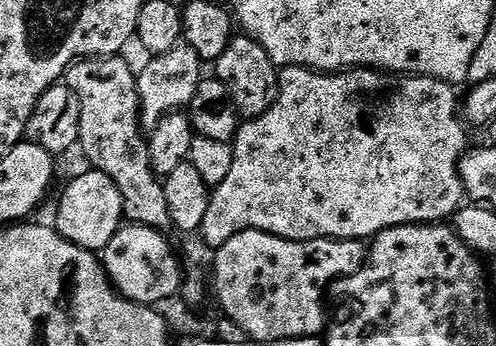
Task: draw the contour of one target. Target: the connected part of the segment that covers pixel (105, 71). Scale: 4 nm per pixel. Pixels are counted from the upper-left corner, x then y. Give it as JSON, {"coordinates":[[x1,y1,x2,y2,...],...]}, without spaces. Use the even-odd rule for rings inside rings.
{"coordinates":[[119,55,80,59,68,67,65,85,79,103,78,150,83,150,94,170,105,173,117,185,126,222,170,232,172,225,163,179,155,174,149,157,148,136,139,121,139,81,130,62]]}

